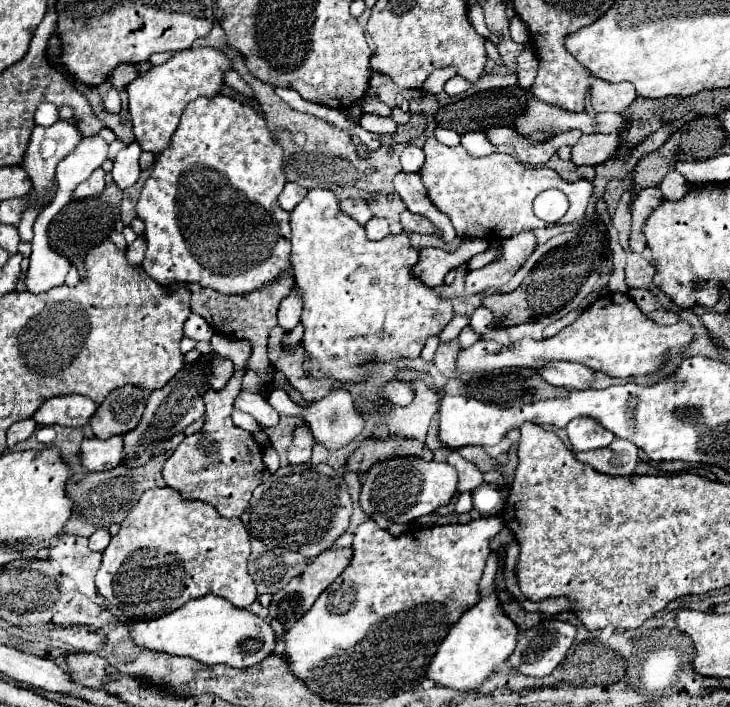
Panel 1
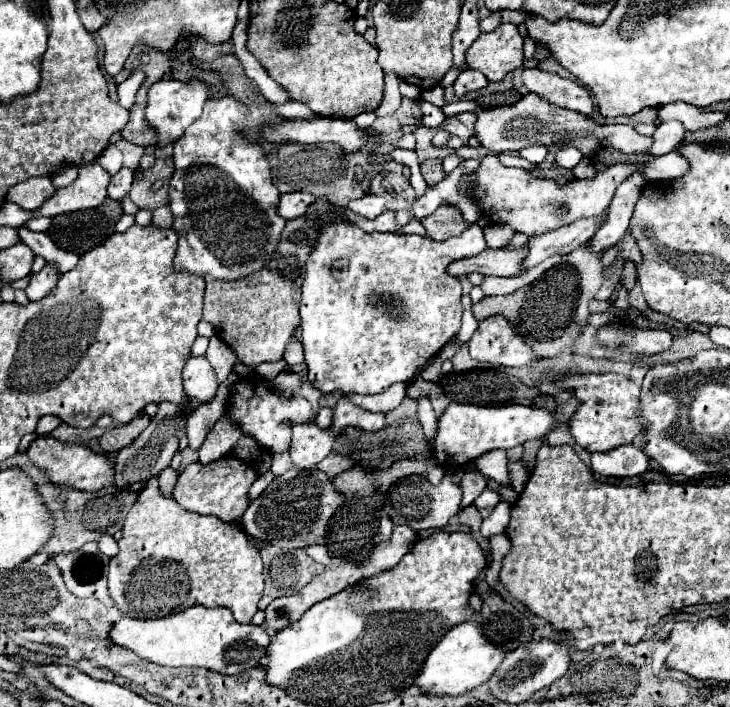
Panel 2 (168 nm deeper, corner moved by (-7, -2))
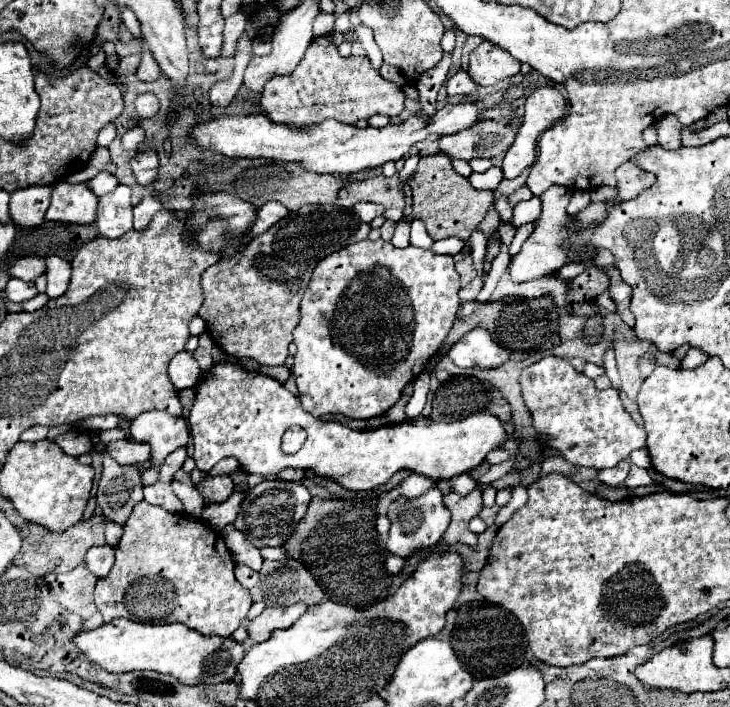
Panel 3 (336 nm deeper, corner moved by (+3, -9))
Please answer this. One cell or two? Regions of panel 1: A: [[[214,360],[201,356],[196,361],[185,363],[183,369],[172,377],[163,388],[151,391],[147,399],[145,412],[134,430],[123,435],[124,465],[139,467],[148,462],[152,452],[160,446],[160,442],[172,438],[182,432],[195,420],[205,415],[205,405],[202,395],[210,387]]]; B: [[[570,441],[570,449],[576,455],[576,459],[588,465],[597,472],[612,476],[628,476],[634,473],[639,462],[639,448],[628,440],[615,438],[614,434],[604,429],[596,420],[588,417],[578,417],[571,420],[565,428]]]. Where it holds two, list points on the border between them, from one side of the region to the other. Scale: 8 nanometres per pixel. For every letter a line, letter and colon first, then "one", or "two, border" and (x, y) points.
A: one
B: two, border (615, 439), (604, 447), (580, 451), (576, 455)

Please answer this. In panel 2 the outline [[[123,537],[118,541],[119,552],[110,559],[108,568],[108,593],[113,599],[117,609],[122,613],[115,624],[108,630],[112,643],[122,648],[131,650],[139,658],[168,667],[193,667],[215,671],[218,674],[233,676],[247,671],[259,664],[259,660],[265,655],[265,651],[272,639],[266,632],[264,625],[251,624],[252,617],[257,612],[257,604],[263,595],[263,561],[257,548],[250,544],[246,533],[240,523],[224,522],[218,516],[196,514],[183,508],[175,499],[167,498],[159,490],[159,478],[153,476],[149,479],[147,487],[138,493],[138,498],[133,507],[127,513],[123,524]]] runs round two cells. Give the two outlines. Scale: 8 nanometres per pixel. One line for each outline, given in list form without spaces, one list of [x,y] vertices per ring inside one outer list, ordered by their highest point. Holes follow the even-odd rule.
[[[156,475],[149,479],[147,487],[141,493],[138,493],[137,500],[134,502],[133,507],[131,507],[131,510],[129,510],[129,513],[127,513],[122,531],[123,537],[118,541],[119,552],[110,559],[108,568],[108,593],[122,615],[132,615],[134,618],[142,619],[155,619],[177,614],[198,605],[206,606],[207,608],[229,608],[232,614],[234,614],[235,621],[239,622],[239,624],[251,623],[252,617],[258,610],[257,604],[264,596],[263,561],[261,556],[259,556],[259,552],[257,552],[257,548],[250,544],[250,539],[247,539],[247,535],[243,531],[242,526],[240,526],[240,523],[228,523],[220,520],[218,516],[189,512],[189,510],[183,508],[172,497],[167,498],[167,496],[161,494],[161,490],[159,490],[159,478]]]
[[[193,606],[162,618],[120,616],[108,630],[112,643],[131,650],[139,658],[168,667],[193,667],[233,676],[259,664],[272,639],[264,625],[239,624],[229,608]]]

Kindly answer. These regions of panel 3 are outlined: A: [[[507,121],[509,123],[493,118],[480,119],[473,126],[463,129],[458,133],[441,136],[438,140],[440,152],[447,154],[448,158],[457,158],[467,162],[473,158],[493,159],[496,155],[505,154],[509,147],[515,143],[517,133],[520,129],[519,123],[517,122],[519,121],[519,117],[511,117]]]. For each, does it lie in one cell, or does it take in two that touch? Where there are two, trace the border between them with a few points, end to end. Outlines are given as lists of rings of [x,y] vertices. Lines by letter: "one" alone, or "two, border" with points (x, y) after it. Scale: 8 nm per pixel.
A: one

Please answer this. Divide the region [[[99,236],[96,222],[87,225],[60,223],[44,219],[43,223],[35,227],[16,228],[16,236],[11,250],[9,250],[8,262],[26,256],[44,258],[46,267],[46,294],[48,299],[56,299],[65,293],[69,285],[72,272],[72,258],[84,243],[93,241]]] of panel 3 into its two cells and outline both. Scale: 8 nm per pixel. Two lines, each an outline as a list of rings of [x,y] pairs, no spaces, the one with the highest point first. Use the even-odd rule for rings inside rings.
[[[44,219],[35,227],[16,228],[16,236],[8,262],[26,256],[50,257],[55,255],[72,262],[84,243],[99,236],[96,222],[87,225],[60,223]]]
[[[55,255],[45,257],[44,264],[46,267],[46,294],[48,299],[56,299],[65,293],[69,285],[72,264]]]

